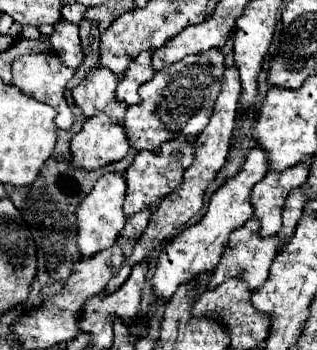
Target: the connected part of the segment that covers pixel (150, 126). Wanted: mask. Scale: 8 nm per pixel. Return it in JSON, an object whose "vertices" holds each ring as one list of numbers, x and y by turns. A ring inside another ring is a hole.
{"vertices":[[216,48,198,56,186,56,178,64,156,72,154,78,142,84,138,90,142,102,128,106,126,110,124,128,132,148,158,152,164,142,176,140,178,136,184,136,184,140,192,142,192,138,196,138,210,120,214,100,220,94,222,74,224,56]]}

